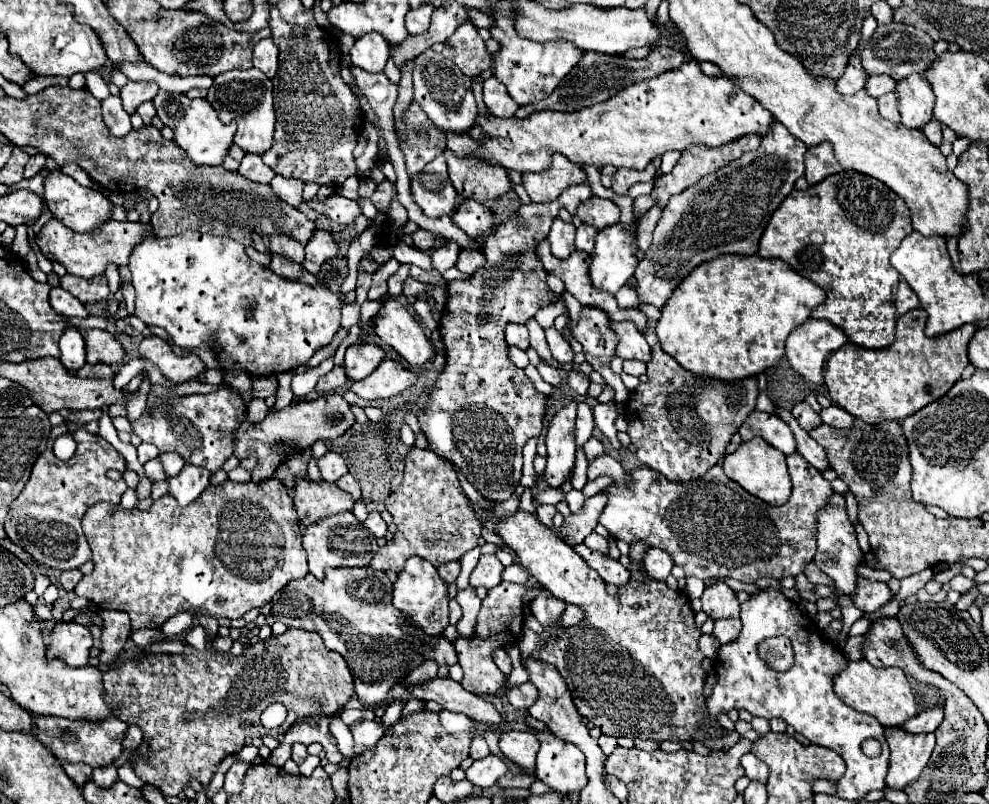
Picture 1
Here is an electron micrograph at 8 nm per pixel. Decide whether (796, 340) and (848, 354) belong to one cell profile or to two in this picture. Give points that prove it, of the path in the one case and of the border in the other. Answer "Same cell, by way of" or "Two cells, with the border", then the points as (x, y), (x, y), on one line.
Two cells, with the border (823, 386), (824, 366), (826, 365), (828, 358), (835, 351), (841, 349), (841, 347), (844, 344), (847, 344), (848, 342)

